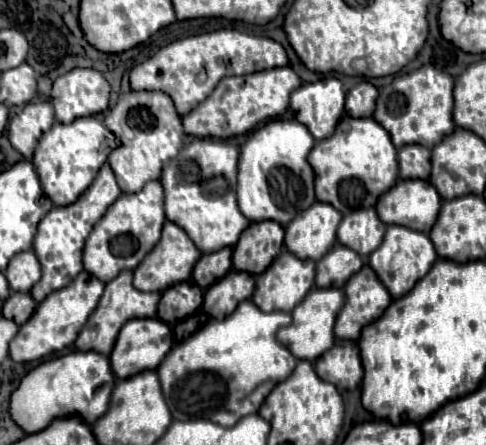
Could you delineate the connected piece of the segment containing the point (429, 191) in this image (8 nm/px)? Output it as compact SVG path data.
M400 179L376 205L378 217L386 225L404 225L430 233L440 209L440 195L426 179Z

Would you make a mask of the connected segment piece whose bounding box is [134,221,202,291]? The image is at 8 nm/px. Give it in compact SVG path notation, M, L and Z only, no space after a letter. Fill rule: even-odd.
M166 221L164 231L162 231L162 239L142 259L142 263L134 269L134 287L138 287L140 291L164 291L166 287L172 287L174 283L188 281L192 275L194 263L200 259L200 255L202 253L196 249L196 245L186 235L186 231L172 221Z

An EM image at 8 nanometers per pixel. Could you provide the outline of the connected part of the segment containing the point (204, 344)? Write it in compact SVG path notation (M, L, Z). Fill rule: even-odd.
M246 299L226 319L208 321L200 329L200 345L192 335L176 345L156 369L172 417L178 421L208 419L232 427L242 415L256 413L266 395L296 367L298 359L276 339L278 327L288 323L288 313L264 313Z

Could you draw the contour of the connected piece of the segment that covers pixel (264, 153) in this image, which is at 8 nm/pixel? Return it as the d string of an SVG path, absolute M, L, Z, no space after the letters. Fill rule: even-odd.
M274 119L258 127L254 133L250 133L248 141L244 143L240 151L240 163L238 163L238 187L236 187L236 197L238 197L238 207L240 211L250 219L250 221L278 221L282 225L290 223L294 215L310 207L316 197L314 197L314 171L308 163L308 153L314 147L314 137L310 135L308 127L298 123L296 119Z

